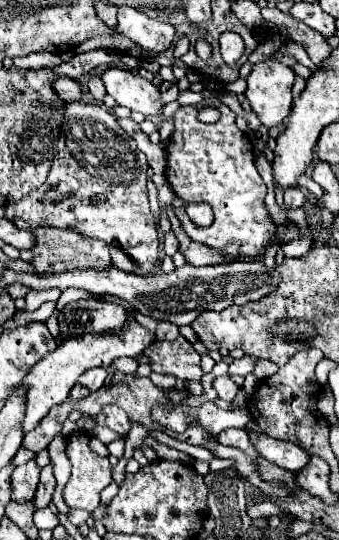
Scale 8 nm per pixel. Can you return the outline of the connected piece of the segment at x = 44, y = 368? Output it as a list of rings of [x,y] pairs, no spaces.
[[[132,317],[130,325],[126,325],[126,329],[120,329],[118,333],[86,333],[80,337],[66,337],[52,353],[48,353],[42,361],[38,361],[38,365],[34,365],[34,369],[30,369],[30,373],[22,381],[26,389],[26,415],[22,419],[22,431],[32,431],[54,405],[64,403],[70,389],[86,369],[106,369],[118,357],[138,357],[142,349],[150,345],[150,341],[154,341],[154,337],[150,337],[150,333],[146,333],[146,329],[142,329],[142,325],[138,325]]]

